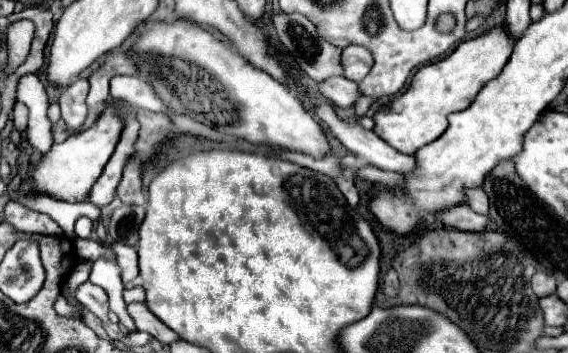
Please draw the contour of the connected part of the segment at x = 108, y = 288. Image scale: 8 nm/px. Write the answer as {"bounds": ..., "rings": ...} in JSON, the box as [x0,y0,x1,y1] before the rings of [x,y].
{"bounds":[90,259,136,333],"rings":[[[98,259],[92,265],[92,273],[90,273],[90,281],[100,285],[110,301],[110,309],[120,317],[120,325],[126,329],[126,333],[134,333],[136,325],[130,319],[130,315],[126,313],[126,303],[122,299],[122,291],[124,291],[124,283],[120,277],[120,267],[108,259]]]}

